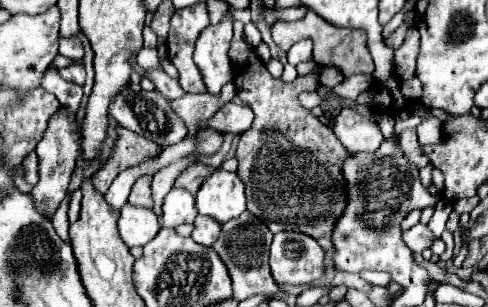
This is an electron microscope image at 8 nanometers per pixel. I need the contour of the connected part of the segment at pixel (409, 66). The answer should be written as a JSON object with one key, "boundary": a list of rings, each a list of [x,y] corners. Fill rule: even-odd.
{"boundary":[[[409,28],[403,46],[395,50],[395,72],[401,80],[409,80],[415,76],[417,52],[419,52],[419,32],[417,28]]]}

